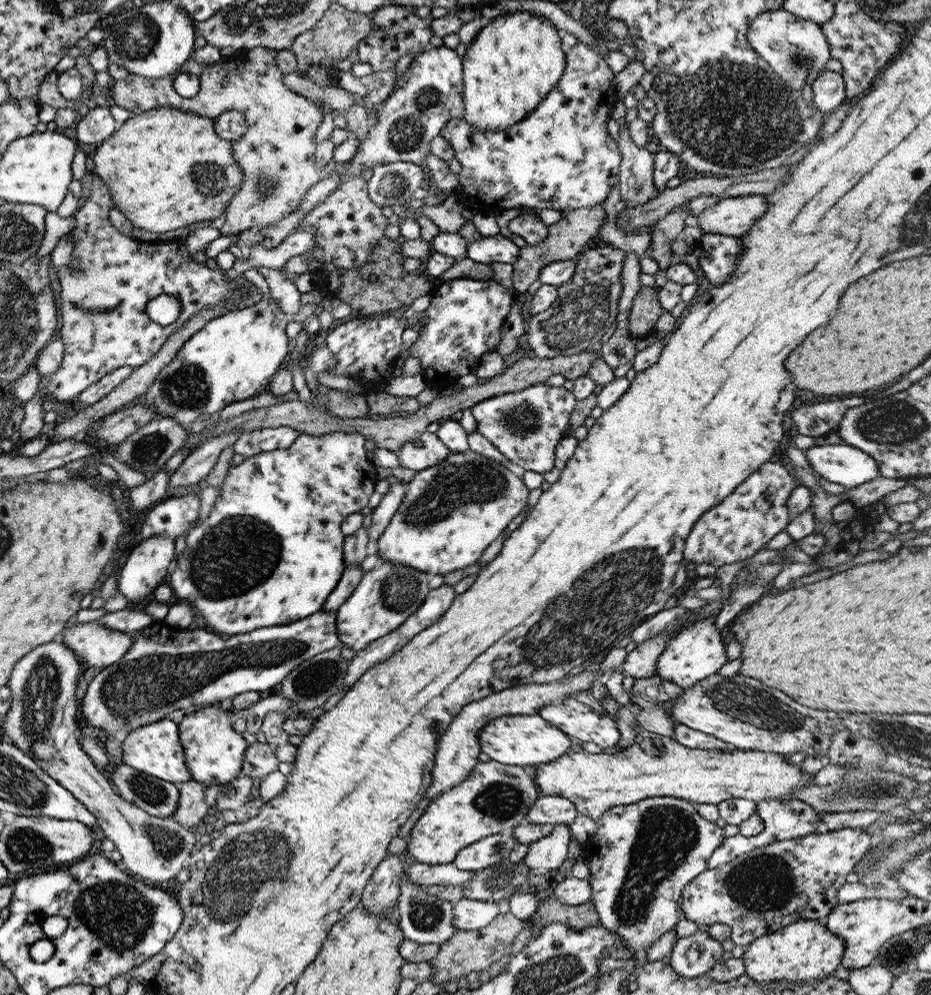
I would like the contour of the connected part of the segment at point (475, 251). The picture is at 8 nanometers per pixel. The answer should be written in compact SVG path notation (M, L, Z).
M501 233L482 237L468 245L466 258L470 258L479 264L508 263L514 264L519 258L518 246Z

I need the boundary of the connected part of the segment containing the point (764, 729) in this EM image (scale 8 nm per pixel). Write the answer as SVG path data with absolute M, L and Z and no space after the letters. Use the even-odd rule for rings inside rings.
M714 674L709 678L700 680L692 688L686 688L671 703L667 704L668 711L672 714L677 724L686 725L694 730L714 736L735 749L752 750L760 752L774 752L780 755L804 753L807 758L827 753L834 734L846 729L844 722L836 712L822 712L806 708L794 702L790 696L776 688L768 688L766 684L758 682L756 678L748 678L742 674L736 676L720 676Z

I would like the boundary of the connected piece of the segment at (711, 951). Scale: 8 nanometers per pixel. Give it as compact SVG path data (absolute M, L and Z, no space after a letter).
M696 931L676 941L669 954L669 965L688 978L711 974L724 952L722 943L712 938L708 931Z

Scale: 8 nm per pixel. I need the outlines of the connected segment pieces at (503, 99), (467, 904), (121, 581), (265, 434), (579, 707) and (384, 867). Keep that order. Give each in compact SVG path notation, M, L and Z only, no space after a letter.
M508 12L485 23L472 40L463 62L464 120L477 130L503 132L520 123L558 84L566 68L560 35L554 24L538 12Z
M463 897L453 903L456 930L472 930L488 926L499 915L499 903Z
M160 534L144 539L136 545L126 562L123 562L119 568L118 576L116 576L116 588L120 590L120 594L128 600L128 603L138 603L146 600L160 584L167 581L168 568L176 557L174 540L170 540L166 536L160 536Z
M288 426L246 431L240 435L233 448L235 453L250 458L261 452L288 448L296 442L298 435L298 430Z
M566 698L562 704L542 706L536 714L584 743L592 742L605 749L620 742L616 720L610 714L599 713L576 699Z
M407 846L402 854L386 855L380 861L362 893L359 904L364 909L368 909L374 915L378 913L386 915L386 911L392 905L397 905L397 899L401 894L400 878L402 878L402 872L405 872L408 867L404 865L408 858L411 856Z

